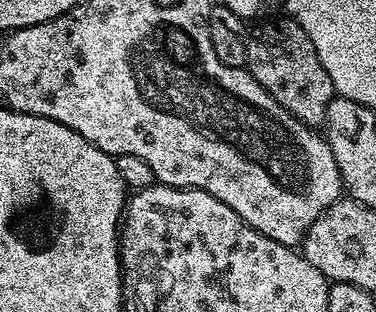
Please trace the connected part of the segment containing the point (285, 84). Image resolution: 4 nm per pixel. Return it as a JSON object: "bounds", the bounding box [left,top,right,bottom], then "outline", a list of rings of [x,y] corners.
{"bounds":[245,16,337,127],"outline":[[[290,16],[260,20],[248,32],[245,68],[261,87],[265,87],[270,97],[277,99],[277,103],[301,123],[319,127],[326,122],[329,103],[337,96],[335,88],[329,79],[329,71],[325,71],[321,59],[317,59],[313,39],[309,39]]]}

